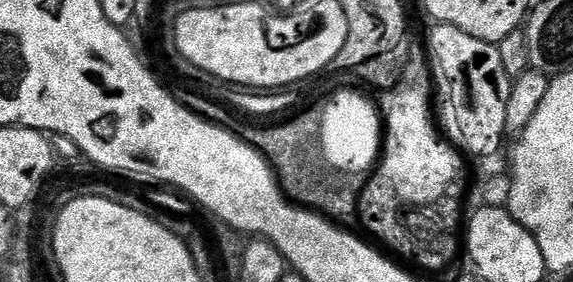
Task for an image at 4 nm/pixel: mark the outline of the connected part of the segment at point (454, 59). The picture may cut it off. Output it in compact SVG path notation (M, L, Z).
M451 25L431 26L424 44L434 78L441 132L463 154L494 157L502 149L502 136L508 133L508 95L512 84L504 63L500 63L500 51L497 45L489 45Z

